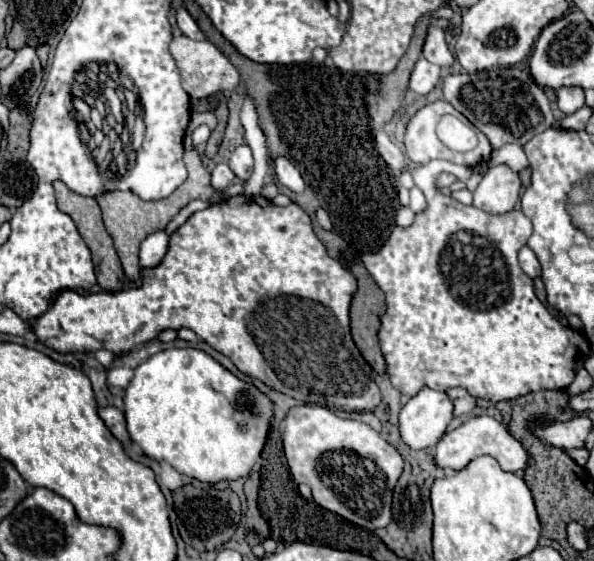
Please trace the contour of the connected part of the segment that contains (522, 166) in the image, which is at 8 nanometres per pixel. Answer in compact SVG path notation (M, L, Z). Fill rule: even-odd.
M508 143L496 151L492 151L492 157L488 161L488 167L496 165L508 165L512 171L518 171L522 179L522 187L530 187L530 171L528 171L528 161L520 145Z

